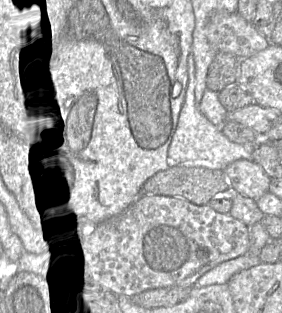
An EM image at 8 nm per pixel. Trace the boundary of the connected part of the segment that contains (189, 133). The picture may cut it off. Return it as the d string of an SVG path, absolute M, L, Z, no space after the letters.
M192 52L187 58L188 82L184 102L179 114L177 126L168 148L168 165L199 166L214 170L224 170L237 160L253 160L256 145L241 145L231 142L200 111L195 101L195 62Z

